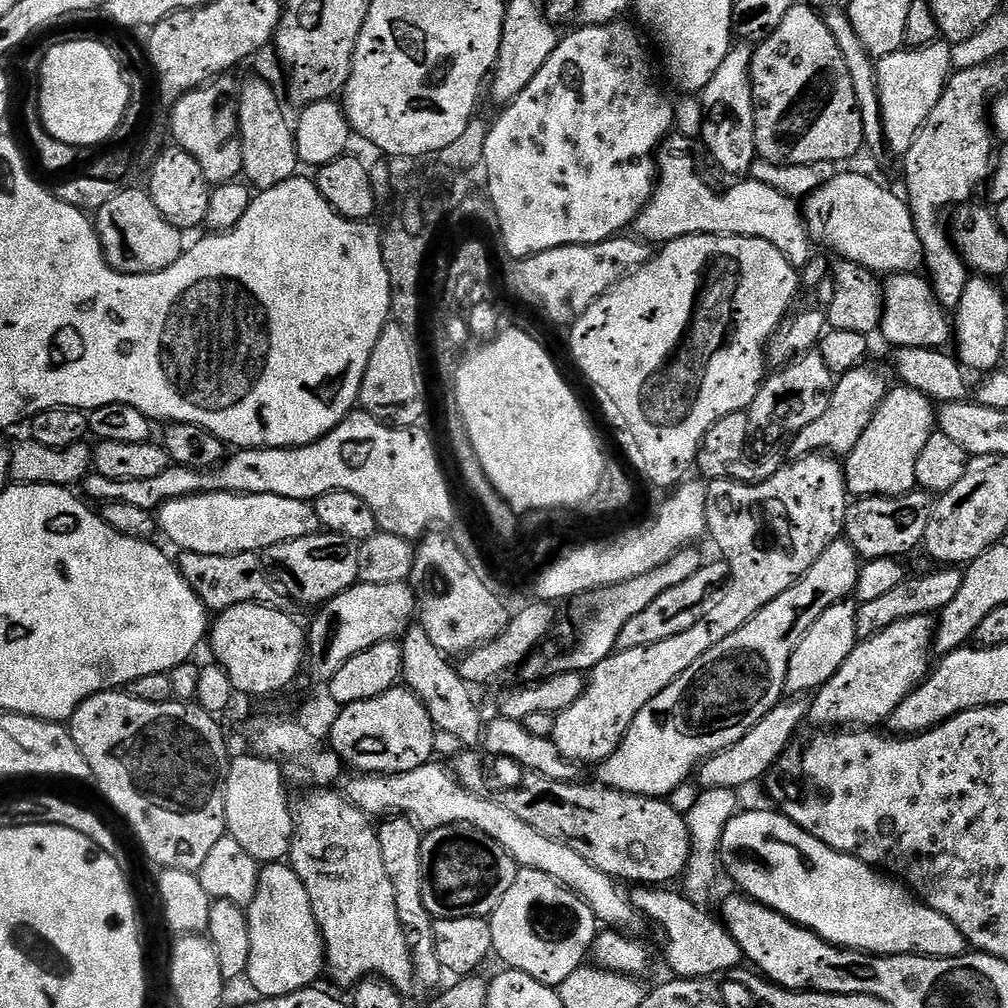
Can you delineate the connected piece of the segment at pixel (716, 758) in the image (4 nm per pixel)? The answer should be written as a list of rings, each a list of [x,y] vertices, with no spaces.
[[[784,698],[779,704],[768,711],[734,746],[714,754],[705,760],[698,769],[698,781],[701,789],[706,788],[734,788],[743,790],[747,784],[760,780],[771,768],[779,765],[780,757],[788,751],[793,743],[792,735],[800,728],[800,723],[808,720],[809,701],[804,698]]]

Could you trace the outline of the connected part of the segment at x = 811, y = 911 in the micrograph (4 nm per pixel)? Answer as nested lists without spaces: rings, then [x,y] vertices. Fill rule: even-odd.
[[[737,811],[726,826],[720,843],[719,863],[732,875],[739,891],[750,900],[757,900],[770,910],[793,920],[803,928],[818,934],[826,942],[855,952],[869,952],[872,956],[962,956],[966,951],[964,936],[938,910],[929,908],[903,883],[881,874],[871,864],[864,864],[858,856],[836,852],[826,842],[818,842],[814,834],[802,830],[783,811]]]

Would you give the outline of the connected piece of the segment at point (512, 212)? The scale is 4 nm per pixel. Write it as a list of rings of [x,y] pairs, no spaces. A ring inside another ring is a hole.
[[[625,22],[611,24],[589,24],[580,26],[577,32],[572,32],[568,37],[561,39],[556,45],[554,54],[546,58],[546,66],[530,78],[530,86],[518,94],[511,104],[503,109],[504,112],[495,121],[491,121],[488,137],[485,142],[485,152],[482,171],[488,175],[487,199],[490,201],[494,220],[500,223],[500,236],[504,239],[504,248],[513,256],[516,262],[527,260],[537,252],[554,250],[562,246],[575,244],[597,244],[603,240],[611,240],[613,236],[621,235],[625,230],[635,225],[638,214],[648,205],[652,192],[656,188],[658,175],[658,151],[656,147],[663,145],[669,139],[676,123],[676,110],[673,101],[664,97],[656,76],[652,73],[652,60],[648,57],[648,48],[644,40]]]

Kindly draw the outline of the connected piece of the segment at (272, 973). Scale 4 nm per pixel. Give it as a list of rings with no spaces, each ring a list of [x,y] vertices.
[[[287,863],[266,864],[259,869],[257,892],[253,900],[246,905],[246,911],[250,926],[250,958],[246,980],[252,983],[257,997],[285,996],[303,988],[310,988],[319,981],[316,979],[320,975],[325,975],[324,940],[320,936],[320,927],[310,906],[310,894],[306,894],[302,878],[298,878],[298,874]]]

